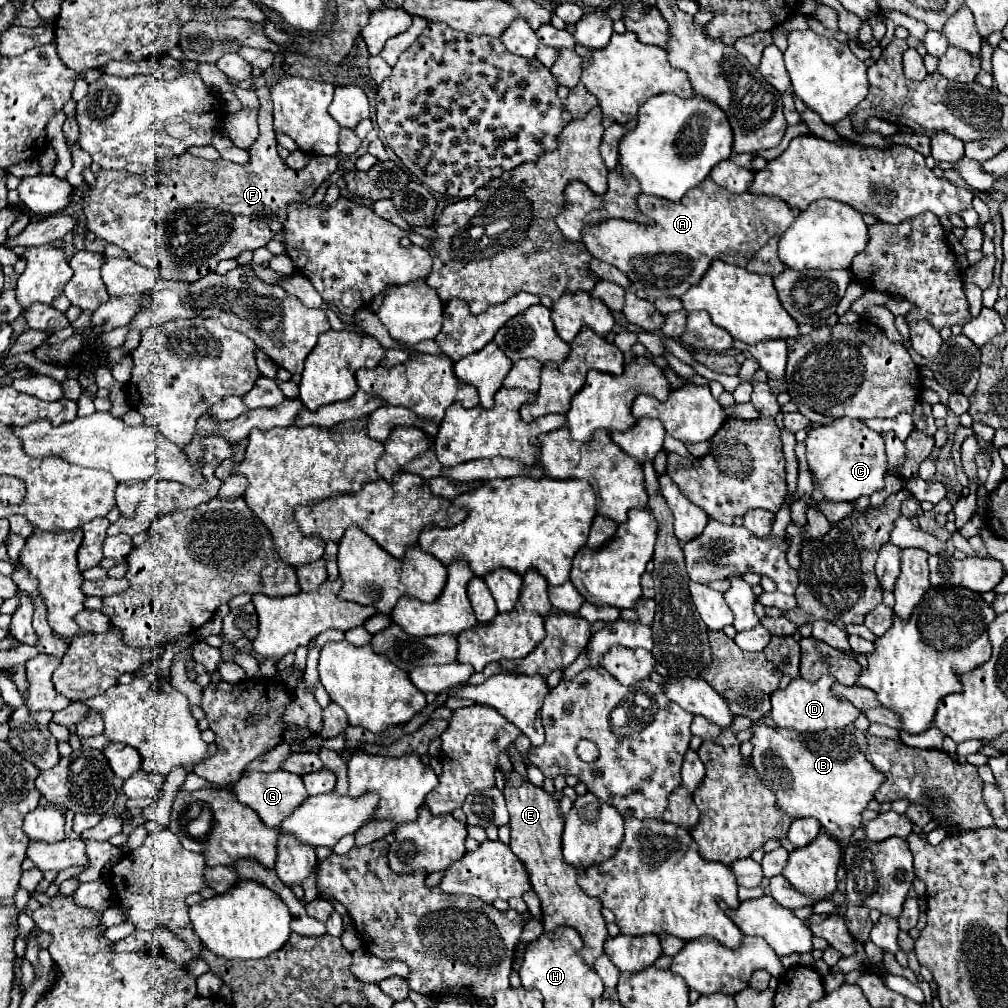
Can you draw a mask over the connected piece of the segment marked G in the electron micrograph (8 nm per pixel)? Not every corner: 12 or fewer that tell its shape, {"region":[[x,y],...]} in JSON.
{"region":[[248,772],[236,798],[270,828],[308,798],[302,778]]}

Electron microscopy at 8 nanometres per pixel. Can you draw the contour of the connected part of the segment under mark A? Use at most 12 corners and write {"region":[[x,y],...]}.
{"region":[[712,178],[654,226],[606,220],[582,242],[646,298],[680,298],[714,260],[746,266],[800,214]]}

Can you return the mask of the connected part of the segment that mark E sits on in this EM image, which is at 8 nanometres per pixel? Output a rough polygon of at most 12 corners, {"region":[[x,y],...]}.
{"region":[[506,780],[510,848],[540,898],[544,932],[576,928],[584,962],[606,954],[600,900],[562,858],[558,800]]}

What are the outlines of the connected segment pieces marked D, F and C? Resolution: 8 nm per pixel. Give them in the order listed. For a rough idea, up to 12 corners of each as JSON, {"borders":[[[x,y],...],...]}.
{"borders":[[[832,676],[796,678],[772,694],[776,728],[846,728],[860,710],[830,692]],[[270,86],[250,162],[96,174],[88,230],[192,282],[266,246],[336,168],[278,156]],[[860,420],[810,428],[806,456],[826,502],[884,486],[884,440]]]}

